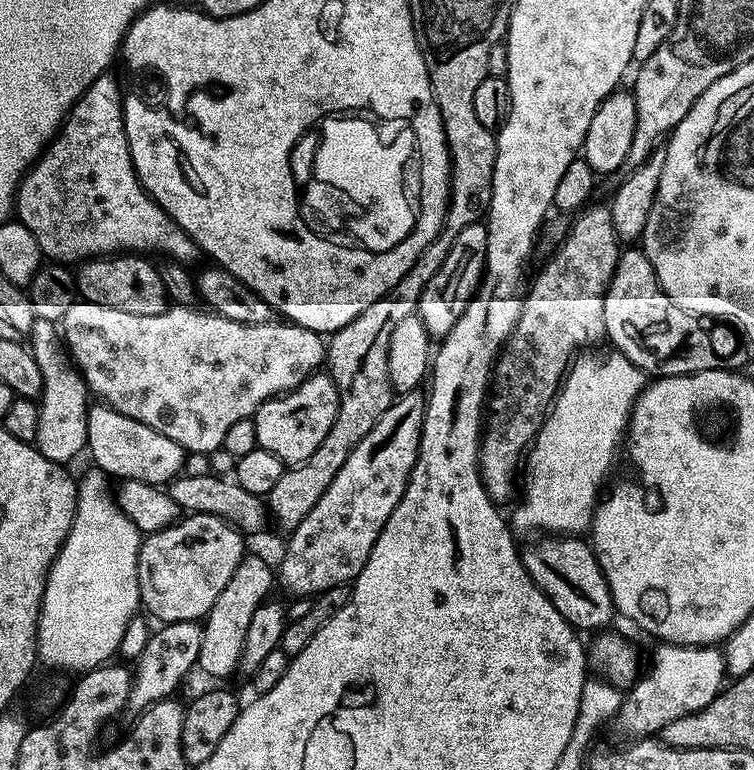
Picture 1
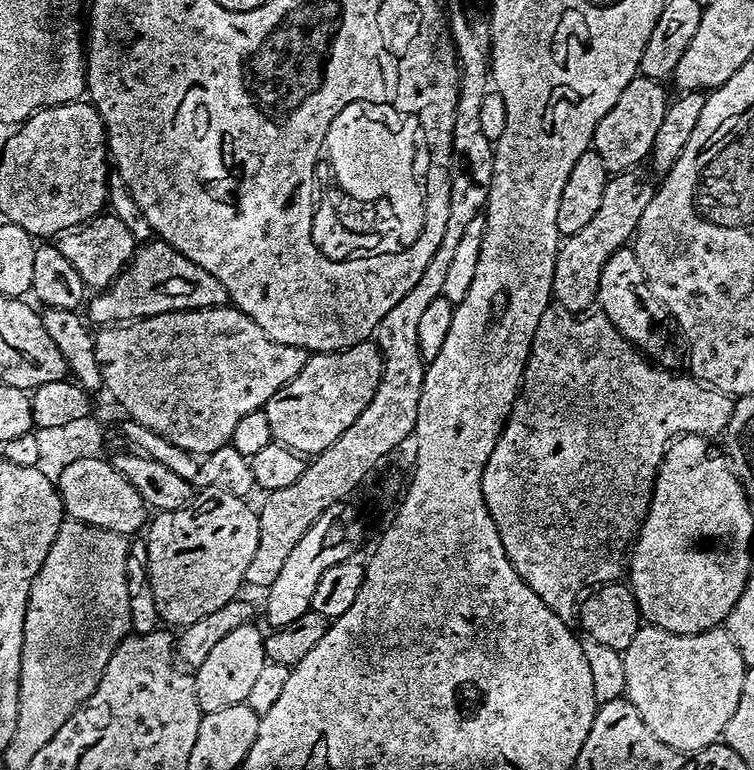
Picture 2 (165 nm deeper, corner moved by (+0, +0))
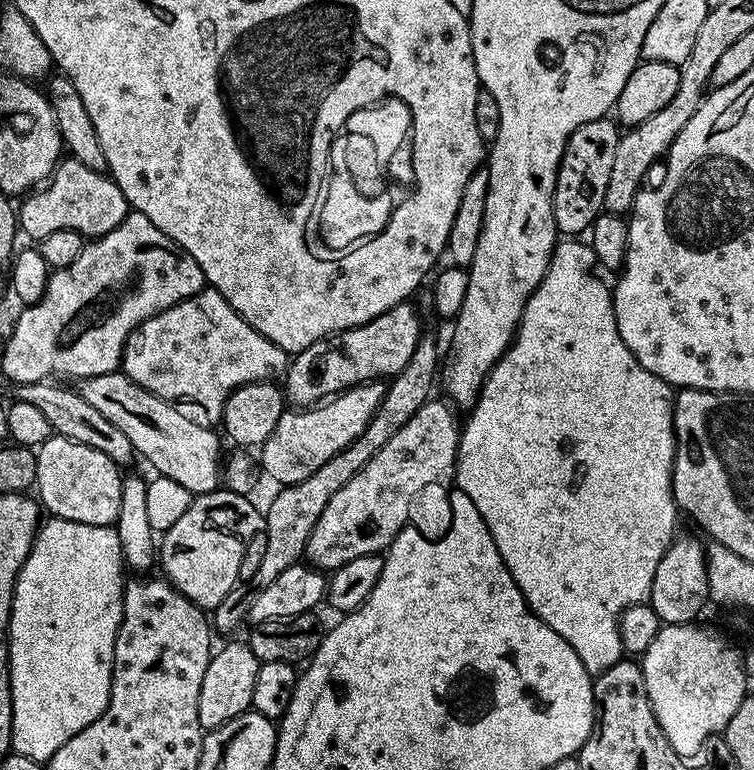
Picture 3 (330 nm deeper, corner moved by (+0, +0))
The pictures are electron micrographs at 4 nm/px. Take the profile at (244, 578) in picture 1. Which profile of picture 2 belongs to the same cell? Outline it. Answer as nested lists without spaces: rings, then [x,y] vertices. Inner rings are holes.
[[[255,623],[237,626],[210,649],[202,666],[195,669],[196,693],[201,713],[226,710],[226,706],[238,706],[247,701],[250,689],[254,687],[254,681],[266,662],[265,633],[259,632],[256,627]]]

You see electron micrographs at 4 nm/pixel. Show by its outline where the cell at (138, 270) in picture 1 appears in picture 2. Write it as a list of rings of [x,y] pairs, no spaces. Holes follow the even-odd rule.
[[[101,214],[86,224],[61,232],[55,237],[54,245],[62,252],[66,261],[74,266],[85,289],[103,290],[127,268],[128,261],[136,253],[138,242],[117,216]]]

